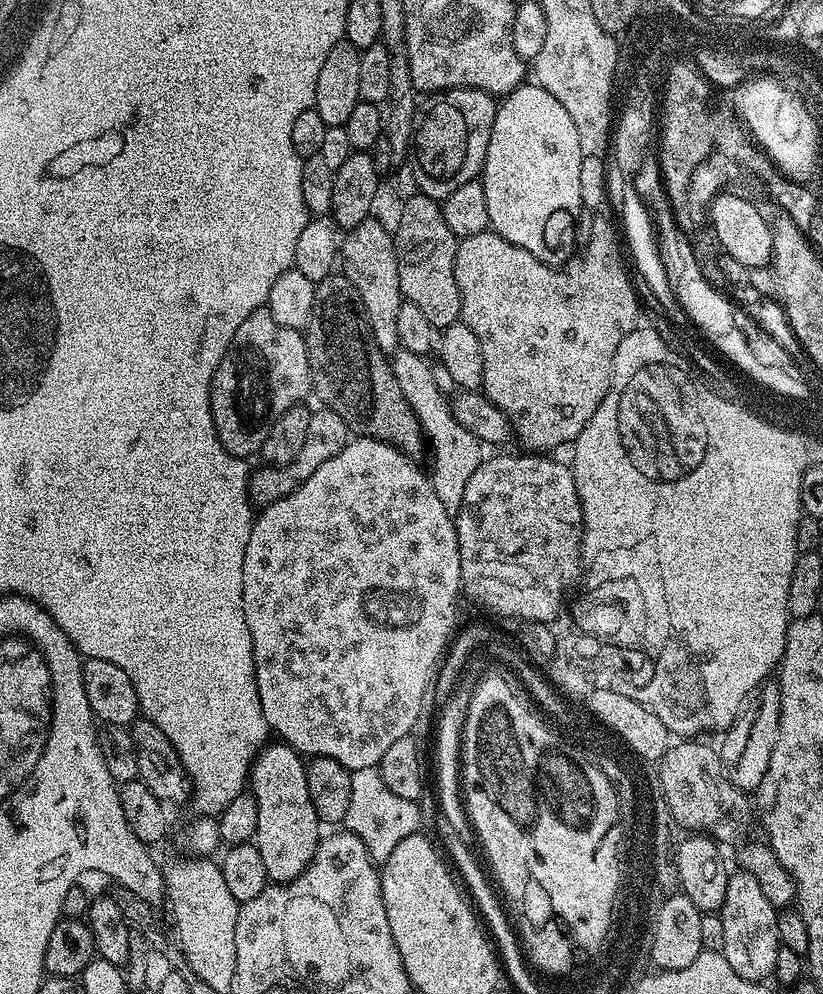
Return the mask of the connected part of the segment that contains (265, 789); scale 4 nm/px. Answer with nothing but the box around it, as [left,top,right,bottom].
[250,742,322,884]

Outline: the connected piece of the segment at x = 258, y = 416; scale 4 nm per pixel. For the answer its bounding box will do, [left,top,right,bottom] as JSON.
[210,307,312,458]

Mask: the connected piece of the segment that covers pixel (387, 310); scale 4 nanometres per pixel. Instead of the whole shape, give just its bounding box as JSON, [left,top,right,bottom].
[338,218,402,354]

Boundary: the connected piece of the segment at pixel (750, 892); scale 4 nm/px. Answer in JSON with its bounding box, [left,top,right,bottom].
[718,872,782,978]

